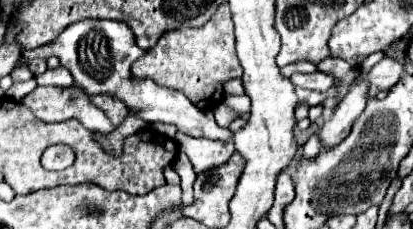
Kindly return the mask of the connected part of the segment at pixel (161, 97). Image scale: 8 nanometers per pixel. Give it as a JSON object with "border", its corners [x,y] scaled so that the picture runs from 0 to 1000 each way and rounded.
{"border":[[[215,79],[182,96],[153,131],[138,183],[90,210],[90,218],[51,218],[51,253],[119,253],[143,245],[148,288],[157,288],[182,358],[215,410],[264,410],[293,428],[308,463],[341,489],[351,533],[404,533],[429,550],[429,568],[472,594],[472,603],[511,603],[511,611],[554,611],[564,576],[554,559],[530,559],[516,524],[511,480],[482,480],[429,393],[404,393],[380,376],[370,349],[332,349],[317,323],[317,279],[351,236],[346,210],[332,201],[322,131],[312,105],[288,87],[240,87]]]}

